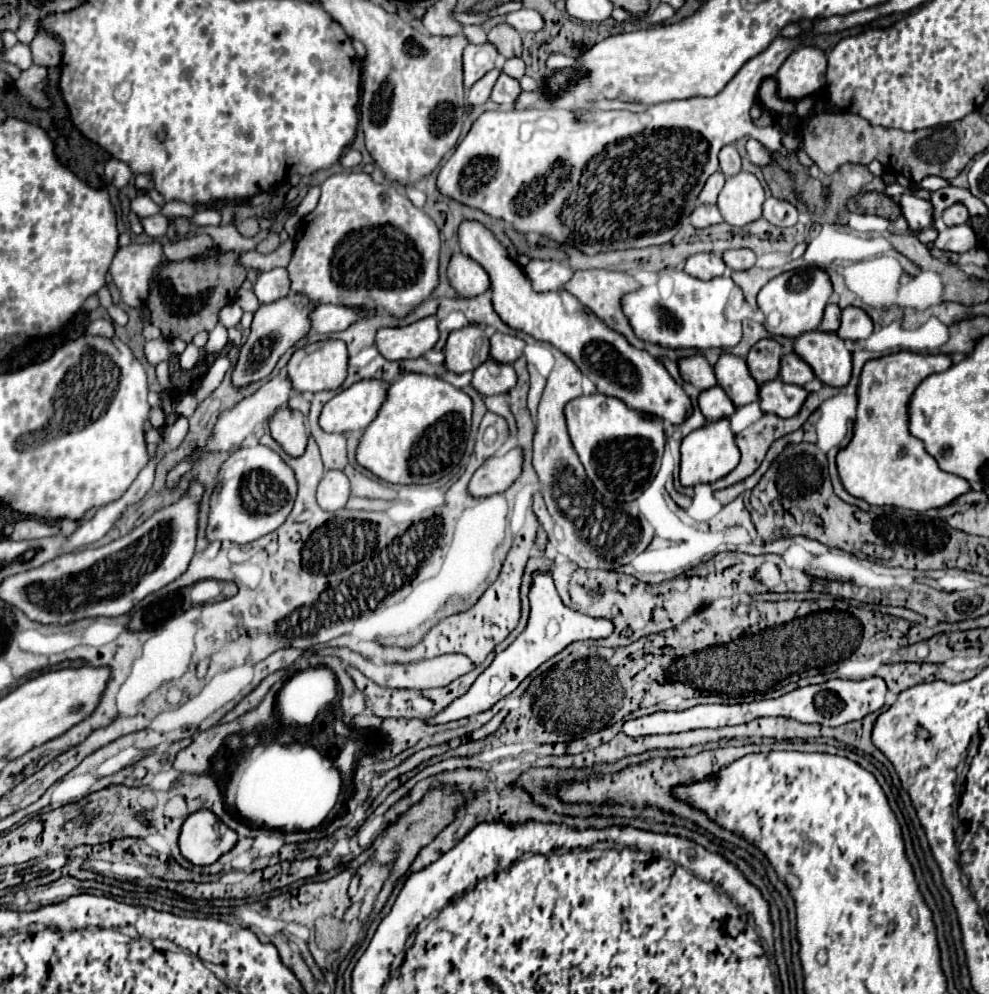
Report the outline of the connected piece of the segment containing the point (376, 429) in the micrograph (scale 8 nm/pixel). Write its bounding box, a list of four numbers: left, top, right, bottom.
[357,372,473,484]

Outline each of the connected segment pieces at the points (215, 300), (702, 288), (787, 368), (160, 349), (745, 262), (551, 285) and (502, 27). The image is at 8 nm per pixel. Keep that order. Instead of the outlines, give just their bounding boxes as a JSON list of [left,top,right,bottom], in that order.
[[147,252,247,342],[621,268,745,350],[781,352,815,386],[145,340,169,366],[723,250,755,270],[525,260,573,292],[489,22,521,58]]

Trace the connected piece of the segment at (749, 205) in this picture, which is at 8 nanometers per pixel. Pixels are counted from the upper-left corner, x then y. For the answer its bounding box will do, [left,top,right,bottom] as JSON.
[719,172,765,226]

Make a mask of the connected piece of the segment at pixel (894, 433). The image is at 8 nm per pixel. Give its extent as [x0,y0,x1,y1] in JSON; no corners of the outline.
[837,350,971,512]

